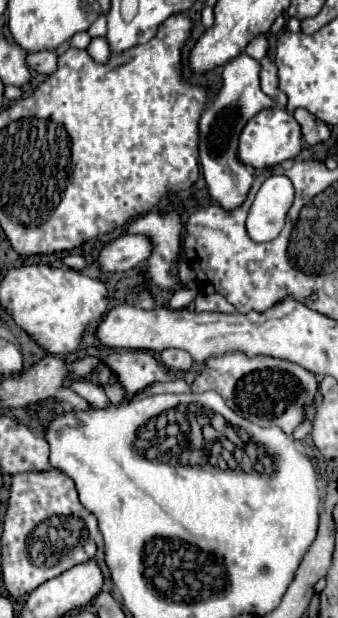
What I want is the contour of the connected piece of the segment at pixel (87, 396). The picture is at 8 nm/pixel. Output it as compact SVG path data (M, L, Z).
M72 380L72 390L76 394L80 394L88 404L92 406L98 406L98 408L106 408L110 402L104 394L104 388L90 382L90 380Z

